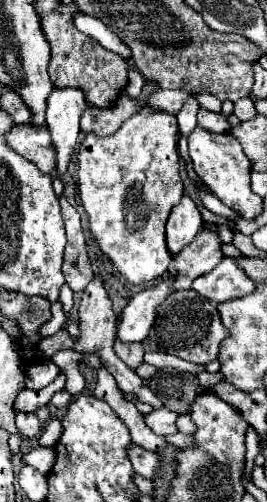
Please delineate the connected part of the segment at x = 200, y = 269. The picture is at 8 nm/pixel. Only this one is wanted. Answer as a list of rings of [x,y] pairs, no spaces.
[[[201,229],[201,233],[189,243],[181,253],[173,257],[173,269],[175,269],[175,289],[189,289],[191,283],[211,271],[221,259],[223,253],[219,249],[221,239],[207,229]]]

